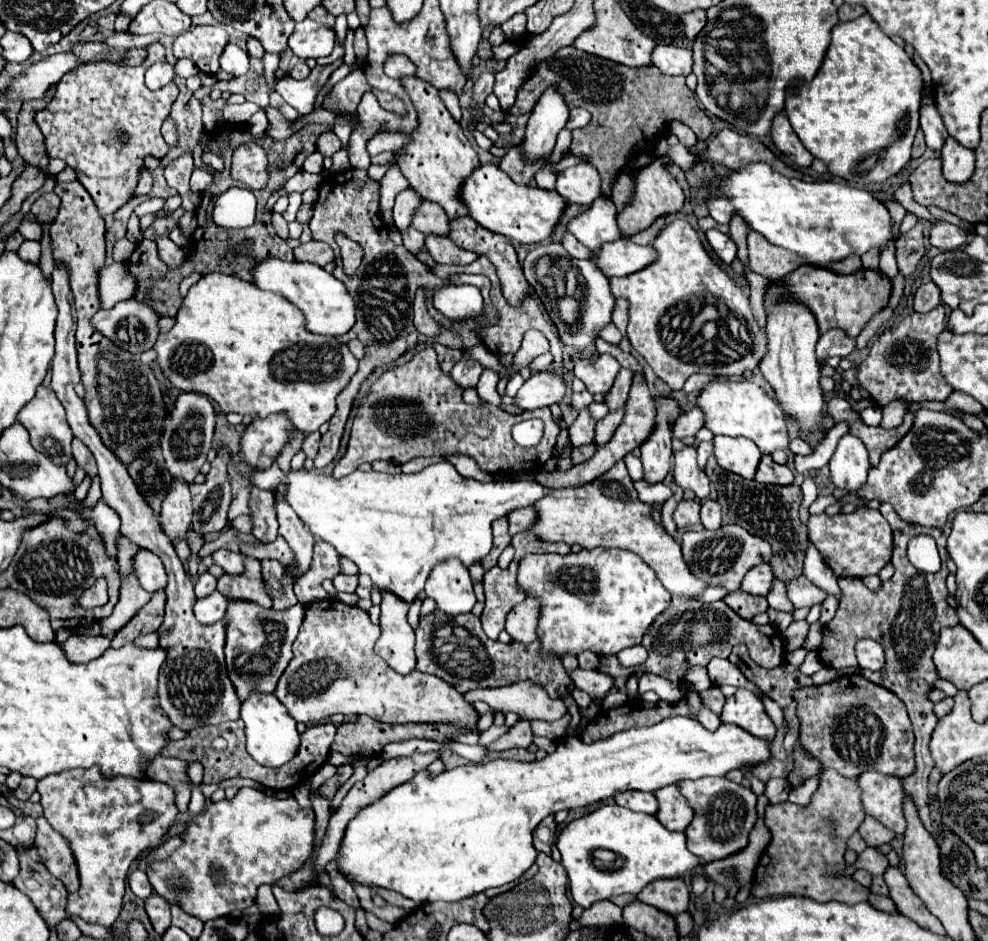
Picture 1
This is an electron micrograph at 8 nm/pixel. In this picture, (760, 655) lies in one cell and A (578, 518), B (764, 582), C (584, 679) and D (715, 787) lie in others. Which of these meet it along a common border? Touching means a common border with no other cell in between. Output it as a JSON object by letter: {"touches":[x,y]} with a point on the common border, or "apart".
{"A":{"touches":[684,596]},"B":"apart","C":{"touches":[608,673]},"D":"apart"}

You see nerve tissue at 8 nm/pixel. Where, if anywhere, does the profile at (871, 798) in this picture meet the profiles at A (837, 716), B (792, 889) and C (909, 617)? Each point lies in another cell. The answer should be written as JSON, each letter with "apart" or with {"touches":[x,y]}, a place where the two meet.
{"A":{"touches":[880,773]},"B":{"touches":[860,796]},"C":{"touches":[903,786]}}

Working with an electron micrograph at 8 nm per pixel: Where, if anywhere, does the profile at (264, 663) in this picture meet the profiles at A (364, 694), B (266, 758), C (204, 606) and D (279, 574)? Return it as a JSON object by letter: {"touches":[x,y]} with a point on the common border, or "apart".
{"A":{"touches":[291,646]},"B":{"touches":[257,690]},"C":{"touches":[225,609]},"D":{"touches":[284,609]}}

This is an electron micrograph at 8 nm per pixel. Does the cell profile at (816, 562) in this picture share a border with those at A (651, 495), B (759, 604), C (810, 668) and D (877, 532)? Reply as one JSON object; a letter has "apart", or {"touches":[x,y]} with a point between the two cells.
{"A":"apart","B":"apart","C":"apart","D":{"touches":[822,558]}}

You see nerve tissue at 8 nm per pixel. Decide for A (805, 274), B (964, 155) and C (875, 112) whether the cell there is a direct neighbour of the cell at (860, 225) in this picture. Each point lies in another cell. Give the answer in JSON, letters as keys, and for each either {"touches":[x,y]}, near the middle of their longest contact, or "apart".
{"A":{"touches":[817,265]},"B":"apart","C":{"touches":[854,186]}}

